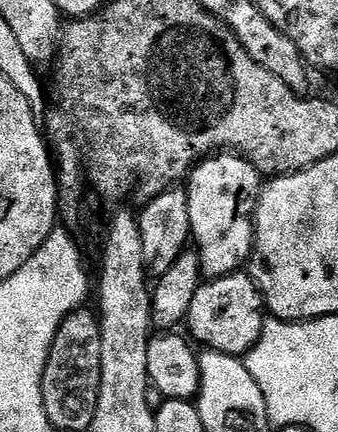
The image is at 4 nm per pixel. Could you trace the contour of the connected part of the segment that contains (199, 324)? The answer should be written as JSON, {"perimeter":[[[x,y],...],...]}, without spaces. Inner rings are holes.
{"perimeter":[[[244,271],[232,272],[218,280],[205,280],[199,290],[195,290],[195,298],[191,301],[187,317],[188,335],[198,345],[205,344],[201,346],[208,351],[222,352],[238,358],[244,358],[252,350],[266,323],[265,301],[261,299],[261,292],[255,281]]]}

